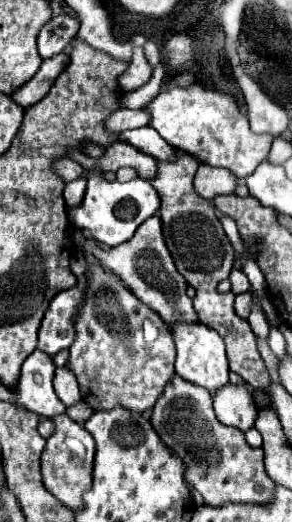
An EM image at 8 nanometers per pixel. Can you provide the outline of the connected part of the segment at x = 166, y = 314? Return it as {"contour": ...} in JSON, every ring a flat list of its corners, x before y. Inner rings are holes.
{"contour":[[154,214,154,218,148,218,136,232,130,242,124,242,122,246,114,246,110,250,102,250,98,243,92,238,78,235,74,236,76,248,82,248,85,253,94,254,102,266,110,268,130,290,132,294,142,300,146,306,156,310,166,324,172,322,198,322,192,300,186,296,186,280,178,274,174,260,164,244,160,218],[79,236,79,238,78,238]]}

